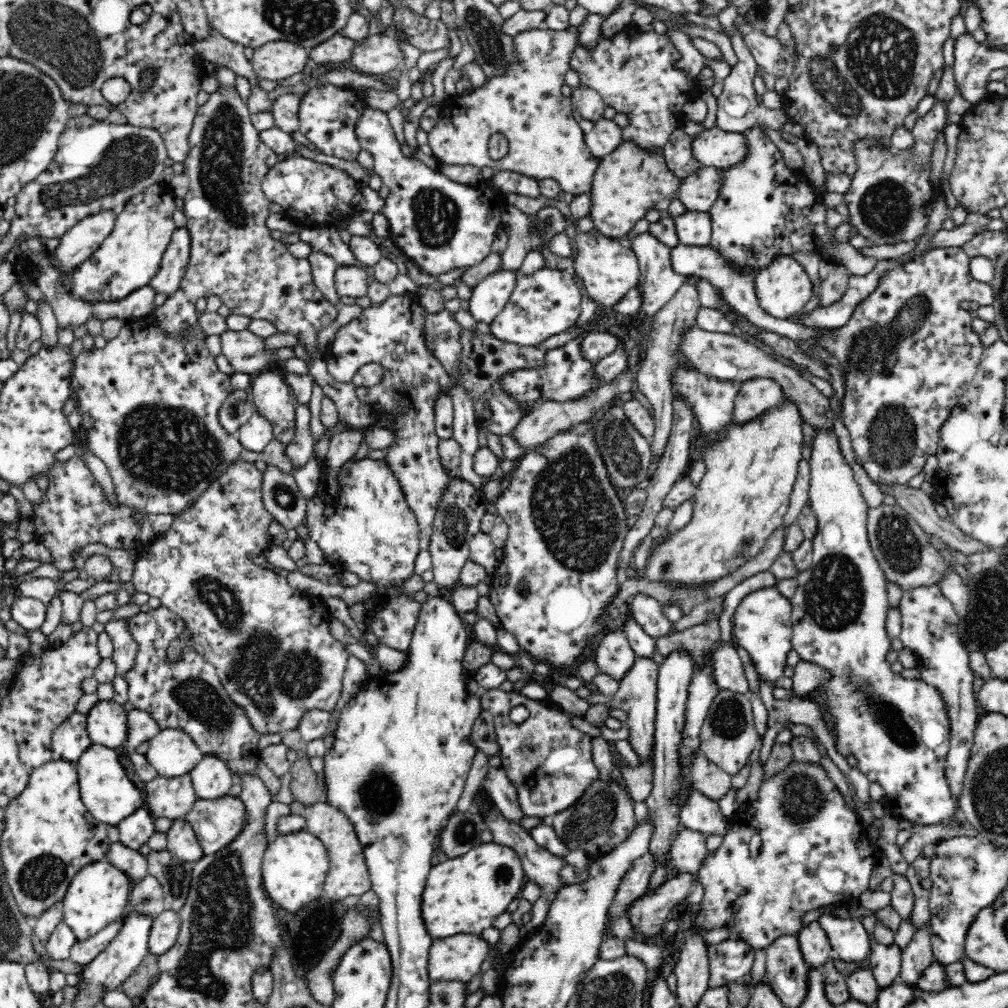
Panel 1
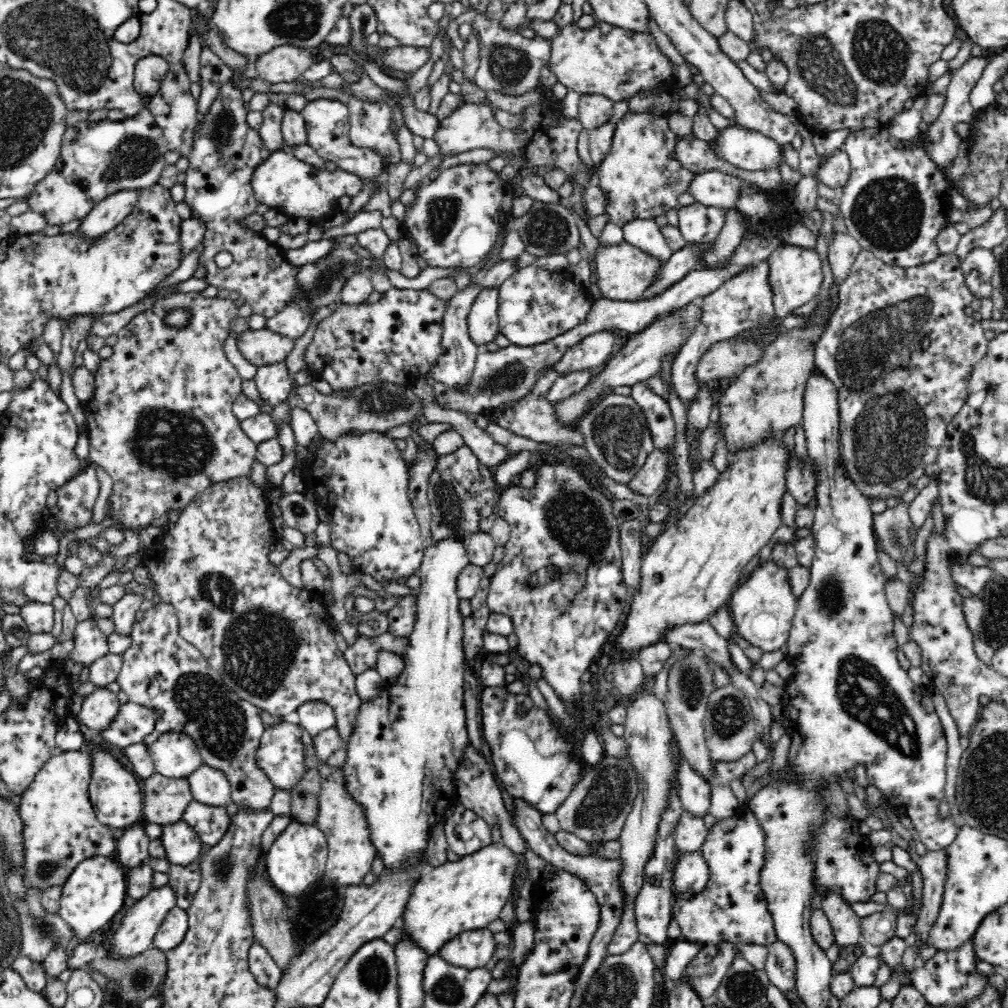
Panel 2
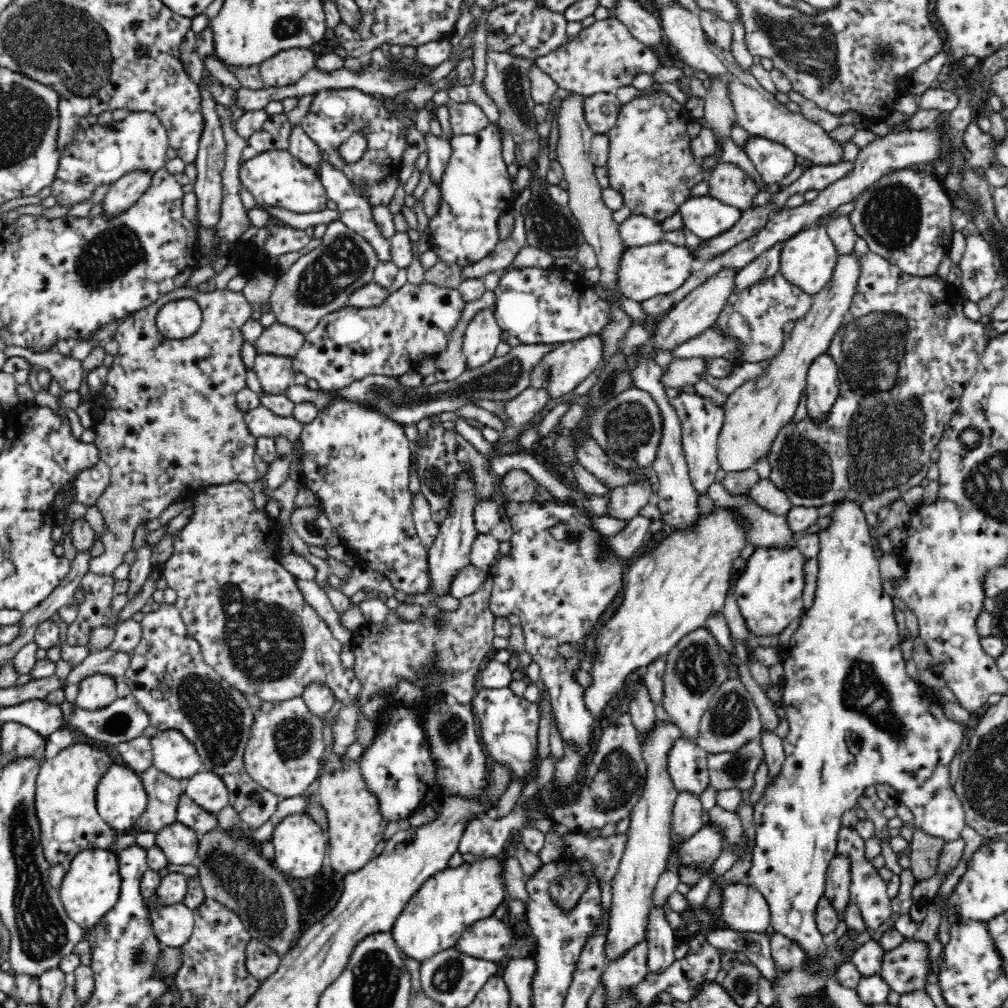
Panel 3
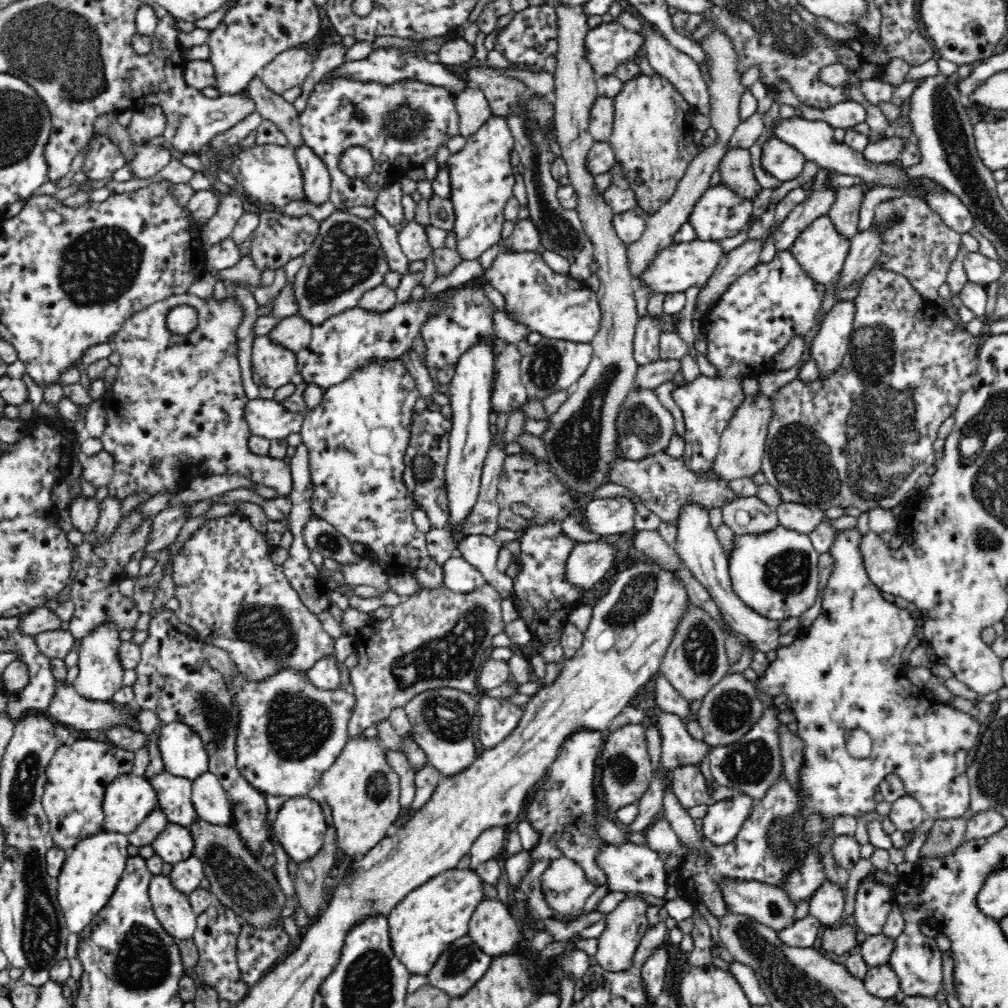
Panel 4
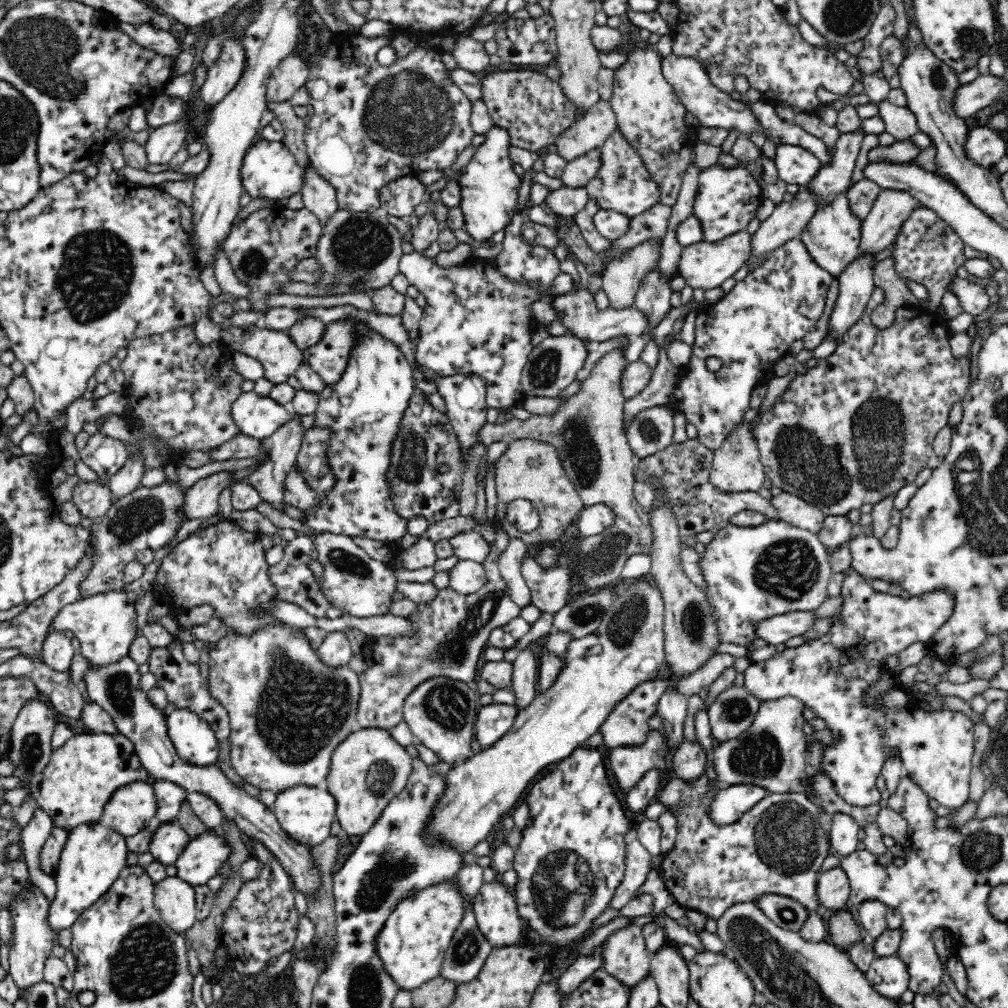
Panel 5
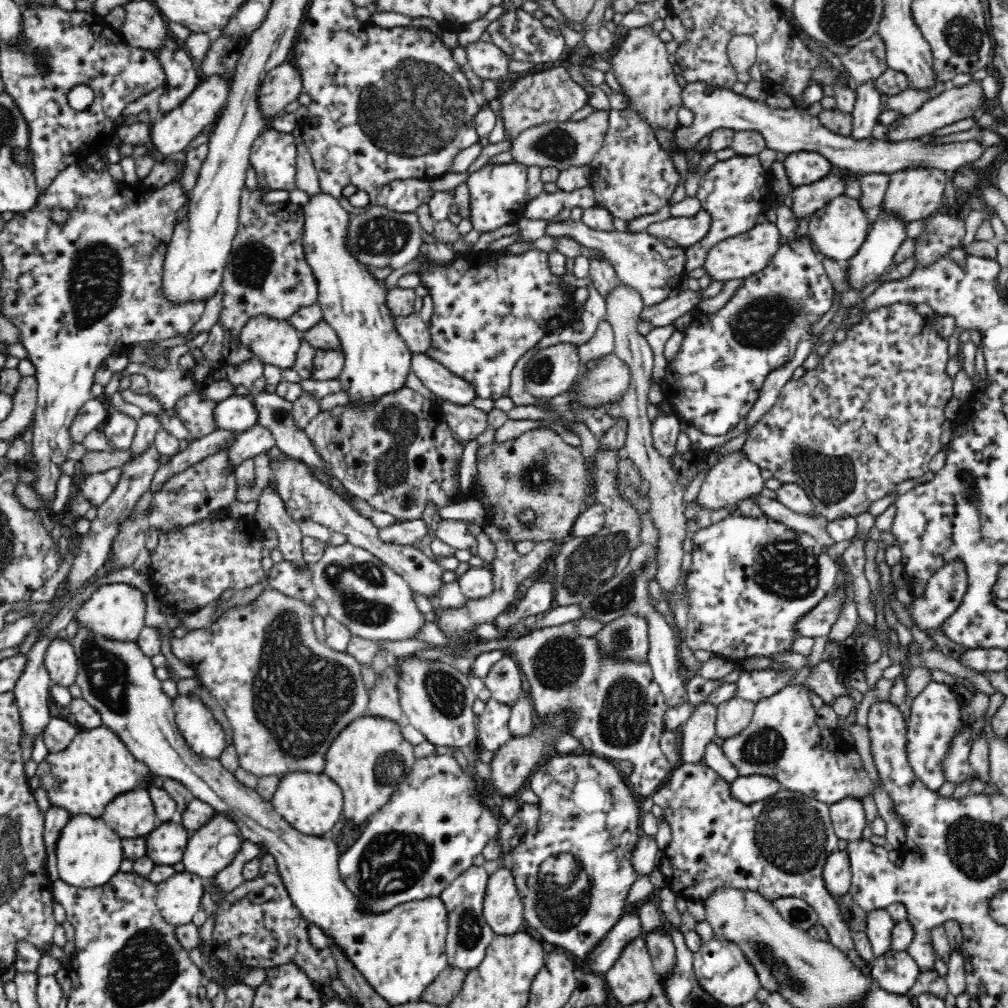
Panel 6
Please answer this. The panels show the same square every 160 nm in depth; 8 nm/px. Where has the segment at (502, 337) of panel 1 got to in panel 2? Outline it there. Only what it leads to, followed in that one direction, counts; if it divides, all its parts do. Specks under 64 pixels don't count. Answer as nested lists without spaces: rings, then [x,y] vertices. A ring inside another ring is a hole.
[[[532,264],[518,269],[499,286],[499,332],[517,346],[543,344],[582,324],[592,304],[565,271],[543,270]]]

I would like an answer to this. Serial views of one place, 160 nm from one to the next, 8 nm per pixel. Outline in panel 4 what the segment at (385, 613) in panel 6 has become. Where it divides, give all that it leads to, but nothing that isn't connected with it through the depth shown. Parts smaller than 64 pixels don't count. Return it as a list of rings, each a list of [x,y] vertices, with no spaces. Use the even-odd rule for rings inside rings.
[[[313,512],[302,528],[302,537],[310,550],[320,552],[324,558],[334,558],[340,564],[356,564],[358,560],[352,553],[353,544],[342,536],[327,520]]]

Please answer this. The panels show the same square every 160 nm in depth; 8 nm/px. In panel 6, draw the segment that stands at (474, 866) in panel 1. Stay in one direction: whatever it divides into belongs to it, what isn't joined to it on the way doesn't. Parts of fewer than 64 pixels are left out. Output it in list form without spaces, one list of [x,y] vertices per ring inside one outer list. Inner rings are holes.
[[[79,627],[78,634],[70,641],[78,655],[78,673],[75,682],[82,689],[81,697],[100,713],[103,725],[117,734],[136,760],[144,763],[150,772],[158,776],[159,781],[162,778],[170,778],[180,782],[190,790],[192,796],[213,806],[216,813],[228,816],[238,826],[240,839],[264,846],[275,858],[284,886],[302,916],[322,928],[325,934],[344,951],[344,955],[364,975],[364,978],[367,978],[372,988],[375,988],[376,992],[392,1007],[407,1002],[418,1002],[424,988],[432,984],[448,966],[446,953],[449,931],[448,909],[441,897],[411,899],[394,906],[388,912],[377,915],[364,913],[358,905],[358,899],[348,891],[340,879],[340,871],[338,871],[340,854],[333,837],[330,835],[313,837],[293,829],[274,811],[270,800],[264,799],[255,789],[240,783],[235,775],[224,768],[220,760],[198,757],[189,749],[175,722],[173,699],[164,695],[161,682],[154,675],[155,668],[150,657],[138,649],[136,641],[108,641],[82,627]]]

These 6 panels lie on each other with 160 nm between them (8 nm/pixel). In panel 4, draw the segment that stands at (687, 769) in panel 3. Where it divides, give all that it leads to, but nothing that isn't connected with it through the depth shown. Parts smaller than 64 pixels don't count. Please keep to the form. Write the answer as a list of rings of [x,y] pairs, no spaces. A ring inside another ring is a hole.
[[[657,712],[662,736],[662,769],[700,768],[711,752],[710,746],[690,735],[685,722],[678,716]]]

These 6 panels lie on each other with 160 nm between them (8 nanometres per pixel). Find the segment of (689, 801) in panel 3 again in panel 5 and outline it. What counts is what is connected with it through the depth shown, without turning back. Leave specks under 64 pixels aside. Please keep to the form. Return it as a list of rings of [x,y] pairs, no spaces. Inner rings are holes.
[[[684,741],[682,746],[678,746],[676,754],[672,760],[672,772],[674,777],[678,777],[680,781],[691,785],[695,783],[697,778],[704,775],[706,766],[705,750],[700,743]]]

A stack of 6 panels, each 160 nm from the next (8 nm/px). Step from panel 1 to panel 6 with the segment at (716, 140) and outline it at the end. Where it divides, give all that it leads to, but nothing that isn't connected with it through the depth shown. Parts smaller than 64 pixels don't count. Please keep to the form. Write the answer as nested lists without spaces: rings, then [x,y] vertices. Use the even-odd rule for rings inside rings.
[[[792,152],[783,163],[785,176],[794,187],[812,184],[830,174],[831,162],[817,152]]]

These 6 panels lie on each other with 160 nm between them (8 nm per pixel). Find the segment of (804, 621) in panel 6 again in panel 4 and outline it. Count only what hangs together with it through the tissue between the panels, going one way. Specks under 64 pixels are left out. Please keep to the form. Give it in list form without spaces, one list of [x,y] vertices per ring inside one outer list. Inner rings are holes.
[[[688,500],[688,502],[684,502],[680,506],[680,512],[676,516],[676,536],[672,546],[679,554],[679,557],[683,559],[685,567],[710,593],[725,622],[736,633],[765,655],[771,650],[776,651],[780,648],[778,643],[778,623],[764,618],[749,609],[733,589],[731,576],[729,575],[728,559],[724,555],[722,544],[716,539],[716,532],[712,528],[710,517],[708,516],[708,508],[704,508],[701,502]]]

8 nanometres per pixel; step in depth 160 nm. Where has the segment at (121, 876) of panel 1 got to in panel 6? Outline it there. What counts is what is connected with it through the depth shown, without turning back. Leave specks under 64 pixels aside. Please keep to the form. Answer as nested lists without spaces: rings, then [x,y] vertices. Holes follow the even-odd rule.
[[[86,814],[72,817],[59,834],[56,845],[59,879],[77,889],[106,884],[120,872],[121,862],[125,859],[121,840],[122,837],[101,817],[91,818]]]

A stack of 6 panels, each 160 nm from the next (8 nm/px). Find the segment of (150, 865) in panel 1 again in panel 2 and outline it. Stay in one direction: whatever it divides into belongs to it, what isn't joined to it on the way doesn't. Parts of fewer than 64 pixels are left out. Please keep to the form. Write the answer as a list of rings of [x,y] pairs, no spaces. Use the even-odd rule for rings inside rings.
[[[167,860],[167,863],[169,864],[168,872],[166,872],[166,875],[168,875],[167,884],[174,891],[178,908],[186,910],[192,904],[198,882],[200,882],[198,862],[194,861],[186,866],[174,864],[169,862],[169,860]]]

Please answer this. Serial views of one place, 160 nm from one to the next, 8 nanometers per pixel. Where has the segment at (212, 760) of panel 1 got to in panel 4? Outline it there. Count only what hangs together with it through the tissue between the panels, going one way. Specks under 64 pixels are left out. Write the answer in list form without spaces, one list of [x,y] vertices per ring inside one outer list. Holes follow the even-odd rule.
[[[204,772],[191,784],[191,801],[200,819],[212,825],[228,825],[233,805],[220,779],[212,772]]]

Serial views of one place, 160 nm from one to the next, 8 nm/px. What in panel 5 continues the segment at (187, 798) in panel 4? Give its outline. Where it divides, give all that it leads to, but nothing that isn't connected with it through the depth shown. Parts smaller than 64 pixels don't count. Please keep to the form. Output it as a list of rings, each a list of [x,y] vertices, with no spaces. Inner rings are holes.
[[[161,778],[156,779],[152,786],[157,798],[155,817],[161,821],[161,824],[177,822],[180,808],[187,800],[187,790],[175,782]]]

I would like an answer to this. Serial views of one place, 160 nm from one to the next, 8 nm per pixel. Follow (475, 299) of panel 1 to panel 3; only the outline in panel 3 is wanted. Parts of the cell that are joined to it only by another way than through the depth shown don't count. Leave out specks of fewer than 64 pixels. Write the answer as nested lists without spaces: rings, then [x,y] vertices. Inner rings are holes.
[[[490,307],[476,310],[463,337],[463,353],[467,358],[467,366],[482,366],[494,357],[496,347],[503,342],[503,334]]]

